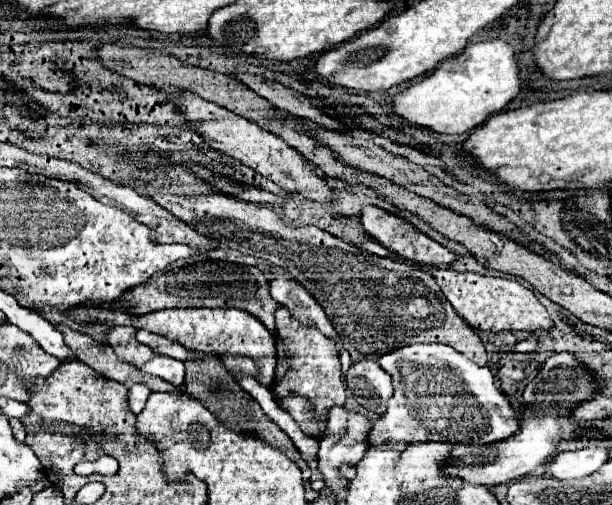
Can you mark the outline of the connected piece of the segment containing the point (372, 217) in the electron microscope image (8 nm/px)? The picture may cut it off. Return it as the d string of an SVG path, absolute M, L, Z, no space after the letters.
M372 205L364 207L364 213L362 213L362 219L360 221L362 221L362 225L364 225L364 229L366 229L368 235L372 235L380 245L388 247L390 251L394 251L396 255L400 255L404 259L416 261L420 265L434 265L434 267L448 267L456 259L456 255L452 251L444 249L442 245L438 245L430 237L426 237L420 231L416 231L410 223L406 223L400 217L390 215L386 211L382 211L382 209L376 209Z

